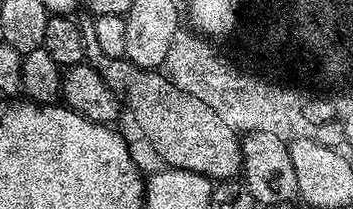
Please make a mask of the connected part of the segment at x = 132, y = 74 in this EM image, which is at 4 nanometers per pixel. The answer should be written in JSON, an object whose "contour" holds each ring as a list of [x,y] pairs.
{"contour":[[[83,18],[80,33],[84,37],[85,62],[89,63],[112,89],[128,110],[134,114],[142,135],[154,146],[154,151],[163,159],[167,168],[200,173],[211,181],[233,179],[242,169],[242,145],[237,131],[228,129],[216,112],[197,100],[192,93],[172,85],[161,70],[143,69],[129,59],[106,56],[96,41],[94,19]]]}

